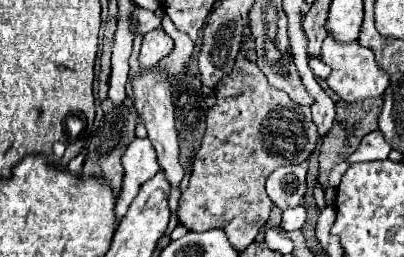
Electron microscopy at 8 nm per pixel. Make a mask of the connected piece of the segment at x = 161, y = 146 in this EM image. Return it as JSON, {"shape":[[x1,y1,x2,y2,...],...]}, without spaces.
{"shape":[[186,34,176,36,176,46,174,46,174,50,170,54,172,64,170,64,170,60,164,60,160,64,156,64,154,68,144,68,142,76,138,76,134,80,134,106,136,106,138,114,140,114,142,124,148,130,150,142,156,148,160,168,166,172,168,182,172,184,172,192,170,192,170,200,168,200,172,212,178,210,178,198,180,198,178,184,180,184,180,180,184,176,184,170,182,170,182,166,178,162,178,134,176,134,176,128,174,128,174,106,172,106,172,96,170,96,170,84,164,82,164,76,168,76,168,72,178,72,180,64,184,64,190,58,192,48,194,48,194,42]]}

